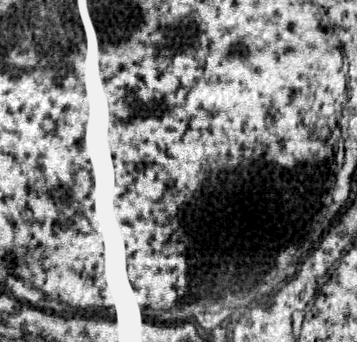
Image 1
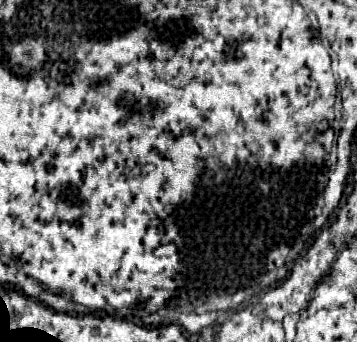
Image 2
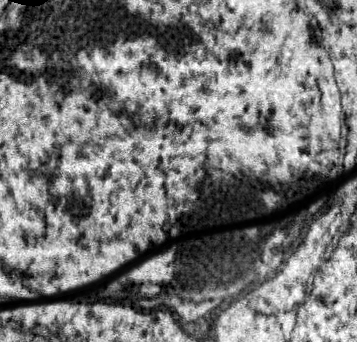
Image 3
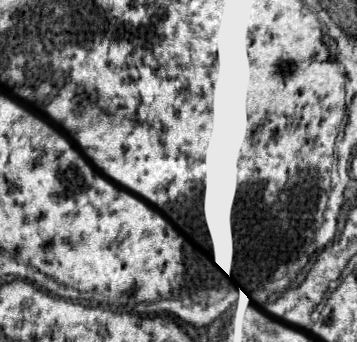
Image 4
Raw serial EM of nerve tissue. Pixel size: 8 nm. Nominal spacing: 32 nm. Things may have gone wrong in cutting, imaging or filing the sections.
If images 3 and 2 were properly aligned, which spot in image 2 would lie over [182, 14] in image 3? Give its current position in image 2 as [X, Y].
[179, 5]

